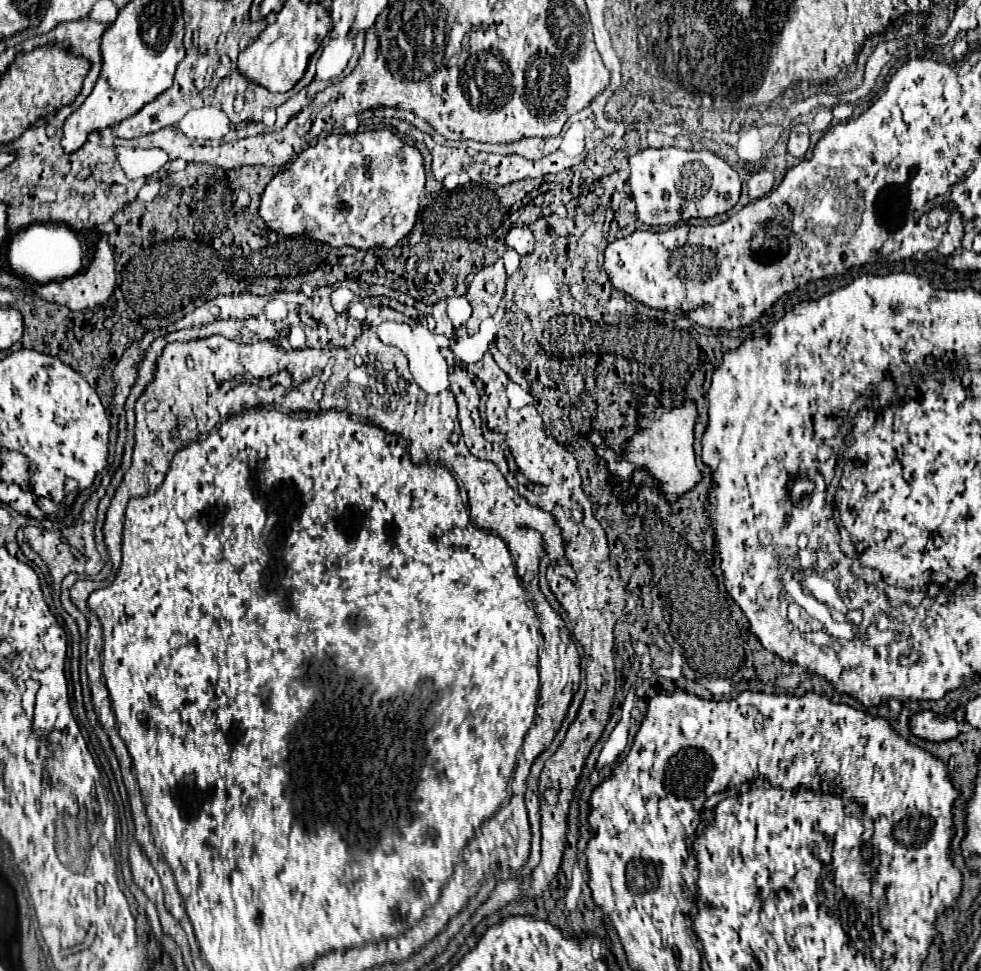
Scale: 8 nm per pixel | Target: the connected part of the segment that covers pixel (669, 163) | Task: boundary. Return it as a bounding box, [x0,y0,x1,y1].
[629,147,741,227]

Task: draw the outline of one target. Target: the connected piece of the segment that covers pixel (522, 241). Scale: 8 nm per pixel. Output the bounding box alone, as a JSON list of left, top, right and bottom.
[505,227,533,255]

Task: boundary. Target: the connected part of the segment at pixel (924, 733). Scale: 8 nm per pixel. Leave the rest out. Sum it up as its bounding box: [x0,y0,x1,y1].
[909,711,959,741]

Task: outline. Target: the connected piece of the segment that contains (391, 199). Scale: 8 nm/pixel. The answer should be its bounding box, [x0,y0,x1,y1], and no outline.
[259,129,425,251]

